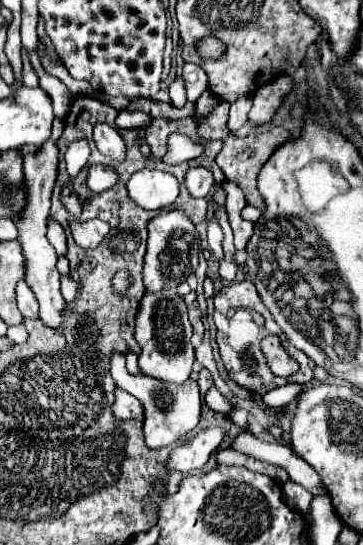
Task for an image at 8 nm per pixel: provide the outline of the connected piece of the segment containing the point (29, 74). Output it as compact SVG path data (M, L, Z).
M23 49L23 85L25 87L39 87L37 83L37 75L29 63L29 57L27 57L27 51Z

